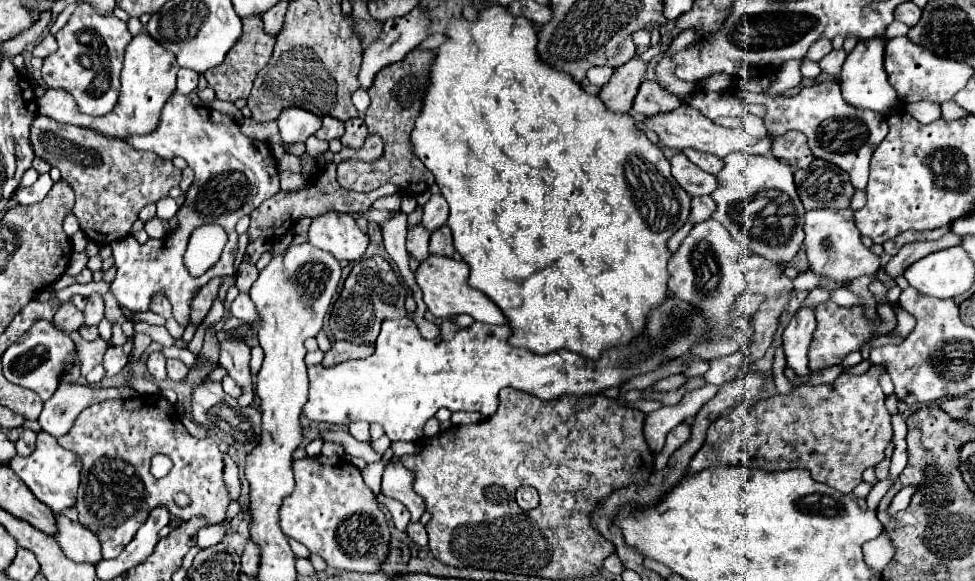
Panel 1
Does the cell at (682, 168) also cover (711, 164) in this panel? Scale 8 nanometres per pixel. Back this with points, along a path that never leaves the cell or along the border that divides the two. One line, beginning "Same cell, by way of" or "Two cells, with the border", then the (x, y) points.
Two cells, with the border (684, 152), (684, 155), (696, 167), (716, 176)

